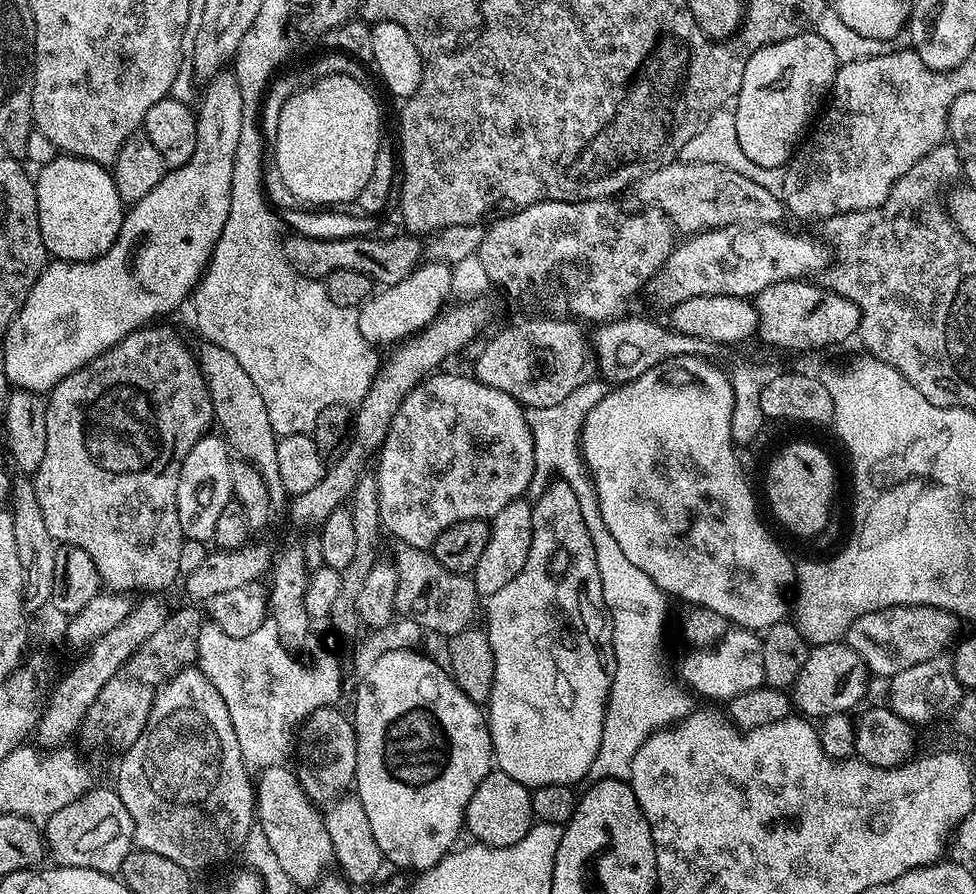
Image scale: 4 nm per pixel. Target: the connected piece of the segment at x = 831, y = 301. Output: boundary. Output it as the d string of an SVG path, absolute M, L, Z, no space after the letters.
M783 280L768 286L754 298L759 318L757 335L763 342L788 352L816 350L857 333L860 311L849 299L806 280Z

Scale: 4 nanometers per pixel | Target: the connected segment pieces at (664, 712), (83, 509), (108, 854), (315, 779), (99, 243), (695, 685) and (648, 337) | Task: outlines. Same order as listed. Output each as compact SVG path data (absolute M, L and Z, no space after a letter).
M593 378L562 402L545 408L527 409L528 429L532 431L534 449L540 448L540 456L552 456L544 468L551 468L567 480L574 494L580 496L582 519L590 530L590 542L594 542L594 558L598 562L598 574L602 578L604 607L608 609L612 626L610 656L614 661L612 689L608 695L606 714L602 722L602 746L590 766L588 776L597 780L628 780L632 775L634 754L638 746L646 742L662 728L671 728L685 720L694 710L693 697L687 691L680 692L679 683L671 684L660 669L660 647L664 644L664 623L668 620L669 597L626 554L622 554L618 542L606 530L600 507L596 501L596 487L588 475L580 455L580 431L584 420L597 402L610 390L603 379Z
M145 326L137 332L132 332L126 338L122 338L122 342L118 342L110 350L106 350L98 358L94 358L86 366L82 366L78 370L74 370L74 374L70 374L66 378L62 378L62 382L58 382L52 388L52 391L46 396L46 455L42 458L42 466L38 466L38 470L34 473L32 485L36 491L38 498L38 506L42 510L42 518L46 521L46 530L50 530L50 538L54 538L57 545L78 546L82 550L86 550L86 554L90 554L90 558L94 562L94 566L100 575L101 585L105 589L113 592L123 592L125 594L160 594L163 588L168 588L175 582L176 578L181 575L179 570L179 559L181 557L182 546L185 542L182 534L182 526L178 526L178 478L182 474L182 462L186 462L186 454L190 454L190 450L194 450L194 442L198 442L203 436L209 435L210 429L213 427L214 417L212 415L212 403L210 402L210 390L206 386L206 382L202 378L202 370L200 364L196 360L196 352L188 349L184 345L184 340L176 332L171 332L168 328L156 328L160 326Z
M93 786L86 794L82 794L70 806L62 806L58 814L47 817L42 824L42 839L46 845L49 857L53 856L55 863L61 868L89 868L95 872L109 874L119 873L122 862L126 862L126 854L134 850L136 831L134 818L130 818L130 810L122 806L122 798L111 788Z
M339 707L319 708L308 715L303 724L299 725L298 735L294 740L294 771L302 790L312 799L317 806L328 806L353 787L356 778L356 763L358 762L358 750L356 749L356 730L347 715L340 713Z
M58 154L35 173L34 183L38 198L38 226L42 230L42 242L49 257L57 260L96 260L118 238L118 230L124 221L126 205L118 194L111 171L98 162L67 154Z
M733 627L718 643L710 648L689 651L688 657L680 664L679 679L691 689L697 697L705 696L705 701L733 700L738 694L746 694L746 690L765 687L762 674L761 637L755 631Z
M629 314L619 320L606 320L595 325L590 332L592 355L596 358L599 375L609 385L628 384L634 378L646 374L654 366L679 356L715 357L718 345L706 338L690 338L690 334L676 332L667 323L647 320L644 316Z

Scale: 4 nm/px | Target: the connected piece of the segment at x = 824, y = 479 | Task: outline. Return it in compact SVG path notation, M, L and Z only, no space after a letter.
M800 440L797 444L788 444L768 464L768 477L764 480L764 492L768 495L768 504L772 512L796 536L816 536L828 524L828 515L832 512L832 499L836 496L836 468L832 460L816 444Z

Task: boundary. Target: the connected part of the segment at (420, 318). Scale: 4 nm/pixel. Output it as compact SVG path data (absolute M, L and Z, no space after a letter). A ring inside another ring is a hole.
M426 260L402 282L385 285L373 293L357 309L358 328L362 338L375 348L386 344L398 344L415 335L432 323L443 311L447 298L451 297L452 266L442 261Z

